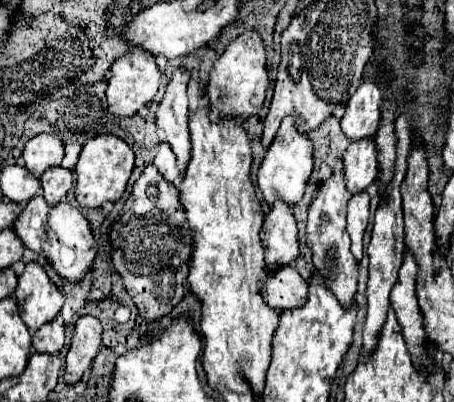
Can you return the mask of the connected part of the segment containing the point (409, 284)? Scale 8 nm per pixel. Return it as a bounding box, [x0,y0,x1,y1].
[390,253,432,367]

